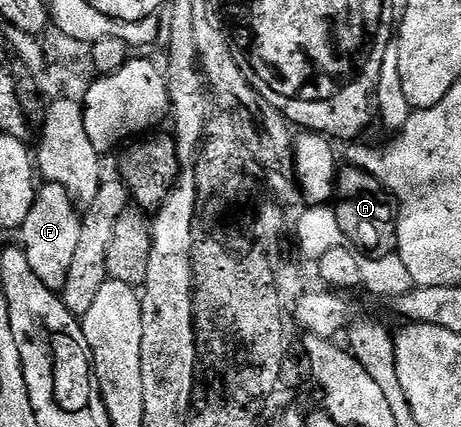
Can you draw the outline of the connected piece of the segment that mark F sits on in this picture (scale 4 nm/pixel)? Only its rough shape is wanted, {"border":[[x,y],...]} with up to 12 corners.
{"border":[[45,183],[18,236],[34,274],[63,293],[84,225]]}

